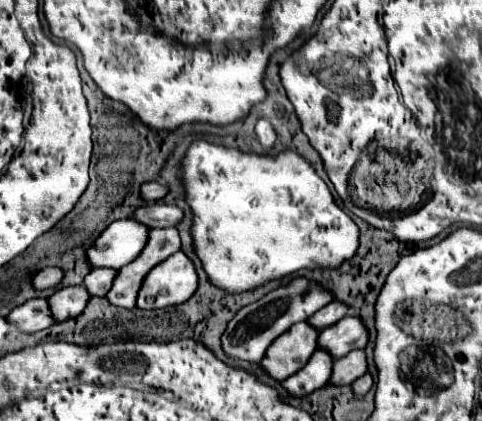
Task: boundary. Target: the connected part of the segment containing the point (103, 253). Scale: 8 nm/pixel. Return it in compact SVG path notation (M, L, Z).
M135 218L113 222L87 250L89 264L95 268L105 266L115 270L127 266L145 248L145 242L149 240L149 230L149 226L137 222Z

